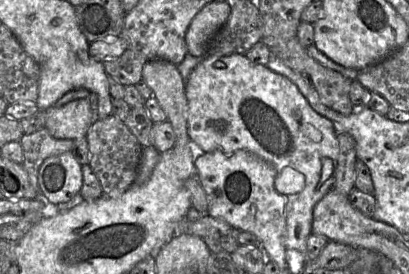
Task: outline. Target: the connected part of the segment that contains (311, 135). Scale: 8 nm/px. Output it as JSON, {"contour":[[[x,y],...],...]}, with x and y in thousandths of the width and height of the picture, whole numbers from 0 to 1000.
{"contour":[[[567,197],[557,204],[504,201],[479,248],[467,263],[452,303],[452,343],[460,369],[460,489],[501,558],[521,551],[543,551],[550,562],[567,562],[582,547],[599,547],[653,595],[663,599],[675,620],[672,690],[697,723],[699,839],[697,898],[709,912],[726,912],[748,927],[751,872],[763,854],[765,766],[770,748],[817,686],[819,617],[829,566],[829,526],[824,507],[826,474],[817,449],[802,431],[775,412],[756,380],[751,361],[736,343],[729,318],[702,281],[672,266],[650,237],[623,234],[614,226],[597,197]]]}

